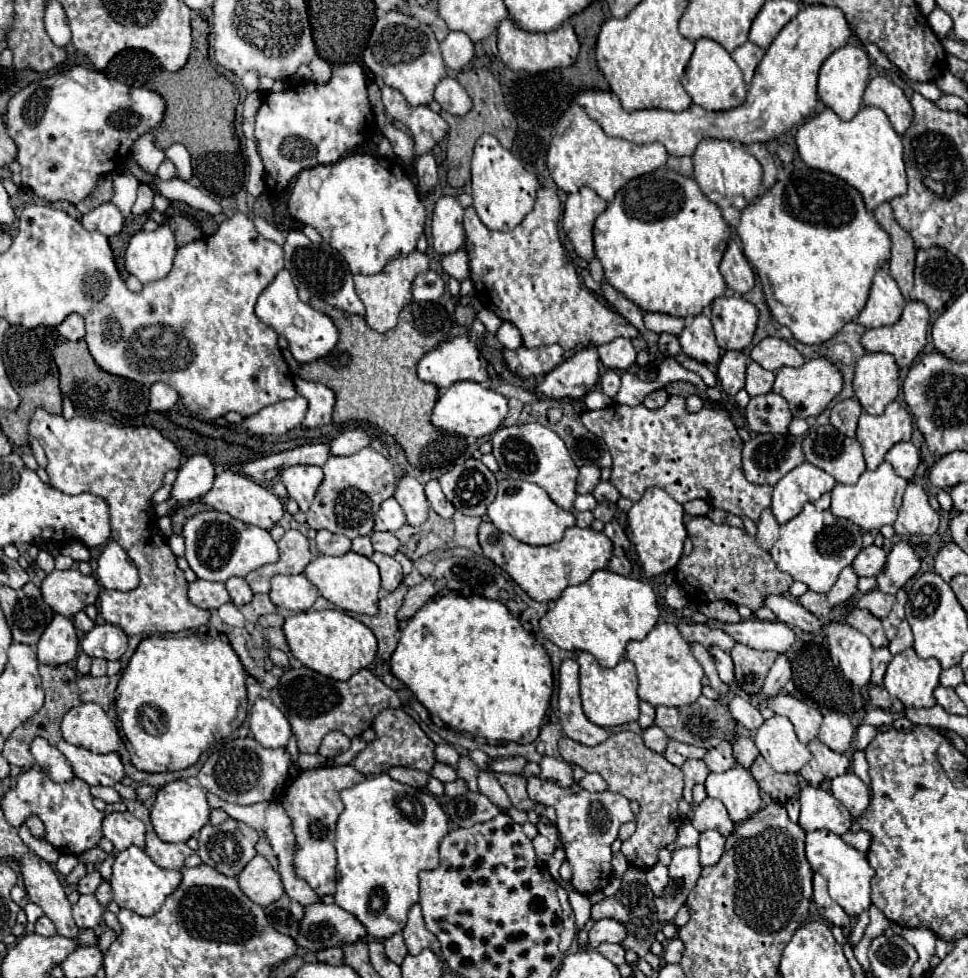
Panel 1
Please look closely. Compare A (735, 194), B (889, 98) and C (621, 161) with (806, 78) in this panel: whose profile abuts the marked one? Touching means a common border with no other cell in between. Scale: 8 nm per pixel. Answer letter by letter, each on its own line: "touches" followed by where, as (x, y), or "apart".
A: touches (716, 138)
B: apart
C: touches (619, 137)

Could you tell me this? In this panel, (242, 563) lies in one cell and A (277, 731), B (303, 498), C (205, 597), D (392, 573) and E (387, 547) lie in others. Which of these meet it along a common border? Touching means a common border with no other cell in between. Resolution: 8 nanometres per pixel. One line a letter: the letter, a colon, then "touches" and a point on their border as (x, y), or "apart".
A: apart
B: apart
C: touches (211, 580)
D: apart
E: apart

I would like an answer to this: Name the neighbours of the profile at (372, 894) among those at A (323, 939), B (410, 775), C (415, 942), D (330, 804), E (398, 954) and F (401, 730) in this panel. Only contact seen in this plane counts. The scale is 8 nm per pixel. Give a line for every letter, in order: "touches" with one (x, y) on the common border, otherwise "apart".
A: touches (353, 916)
B: touches (403, 783)
C: touches (407, 915)
D: touches (336, 831)
E: touches (392, 934)
F: touches (377, 773)

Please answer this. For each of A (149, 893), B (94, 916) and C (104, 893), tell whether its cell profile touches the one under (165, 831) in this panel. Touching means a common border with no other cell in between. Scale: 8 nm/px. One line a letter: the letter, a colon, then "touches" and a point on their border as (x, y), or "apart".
A: apart
B: apart
C: apart

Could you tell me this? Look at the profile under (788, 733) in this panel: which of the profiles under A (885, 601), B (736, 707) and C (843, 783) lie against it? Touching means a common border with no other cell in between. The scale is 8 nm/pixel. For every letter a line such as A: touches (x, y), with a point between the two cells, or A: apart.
A: apart
B: touches (758, 726)
C: apart

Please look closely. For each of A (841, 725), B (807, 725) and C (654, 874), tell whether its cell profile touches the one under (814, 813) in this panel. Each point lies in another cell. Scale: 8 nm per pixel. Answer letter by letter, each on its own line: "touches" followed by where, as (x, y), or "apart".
A: apart
B: apart
C: apart

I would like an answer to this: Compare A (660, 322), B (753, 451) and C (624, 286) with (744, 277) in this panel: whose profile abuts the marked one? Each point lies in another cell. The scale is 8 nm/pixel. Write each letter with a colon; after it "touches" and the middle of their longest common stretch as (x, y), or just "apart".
A: apart
B: apart
C: touches (719, 266)

